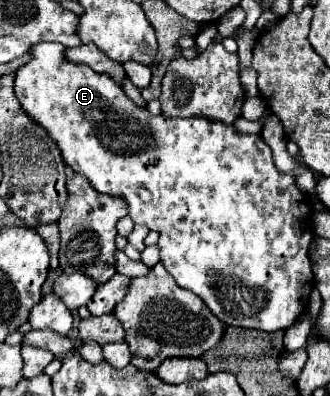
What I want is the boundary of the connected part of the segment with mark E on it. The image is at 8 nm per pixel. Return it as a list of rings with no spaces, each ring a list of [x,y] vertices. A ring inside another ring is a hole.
[[[40,42],[30,50],[32,58],[18,68],[16,72],[16,96],[22,104],[22,108],[40,124],[48,130],[50,138],[60,146],[62,158],[66,164],[72,166],[74,172],[82,172],[92,186],[98,192],[110,194],[110,196],[122,196],[128,204],[130,218],[134,222],[144,222],[150,230],[160,232],[160,260],[164,268],[174,276],[176,284],[184,290],[194,292],[204,300],[204,304],[218,316],[222,322],[230,326],[242,326],[242,328],[256,328],[264,332],[278,332],[278,330],[288,330],[298,318],[306,312],[308,306],[308,296],[310,290],[314,288],[314,274],[310,268],[310,258],[308,258],[308,244],[312,240],[312,226],[310,226],[310,216],[312,216],[312,202],[308,194],[296,188],[294,176],[292,174],[282,174],[272,160],[272,150],[270,146],[258,136],[258,134],[238,134],[230,124],[224,122],[212,122],[208,118],[168,118],[164,114],[160,116],[150,116],[148,110],[142,110],[134,106],[124,90],[120,90],[118,84],[112,82],[108,74],[98,74],[90,70],[88,66],[82,66],[78,62],[70,62],[66,54],[66,46],[56,44],[56,42]]]

